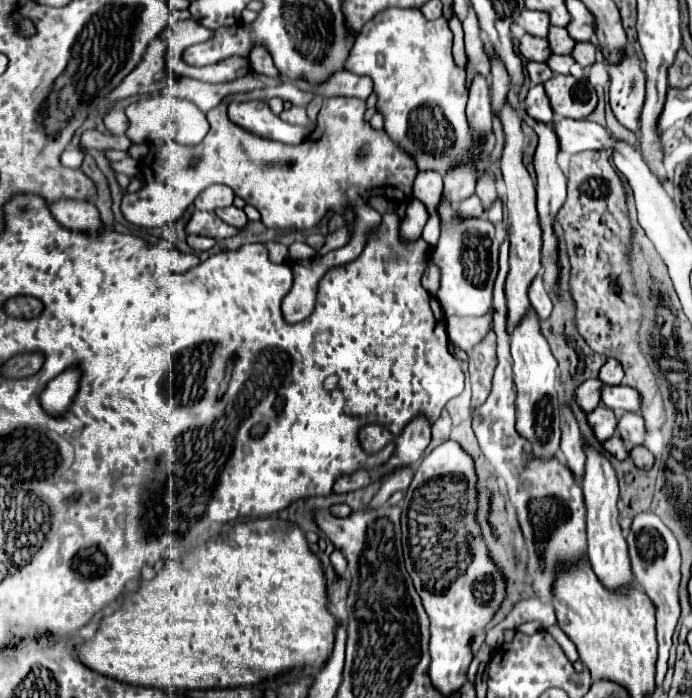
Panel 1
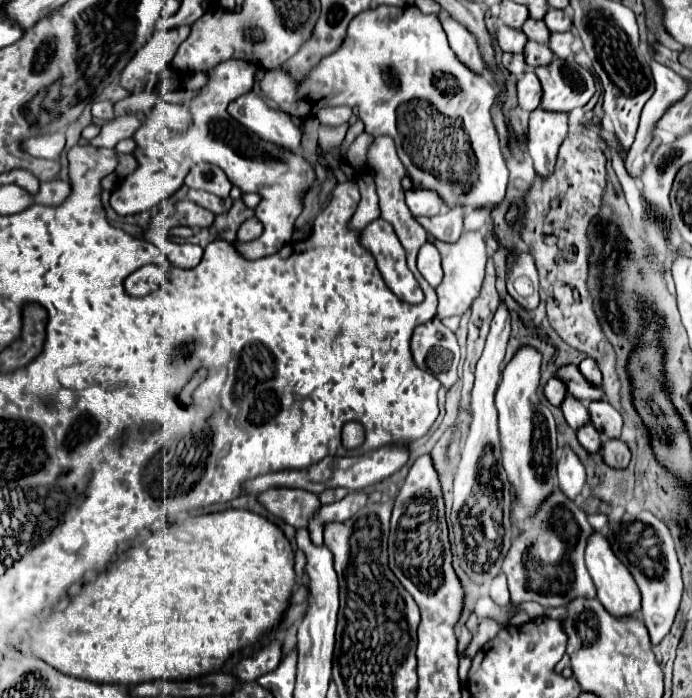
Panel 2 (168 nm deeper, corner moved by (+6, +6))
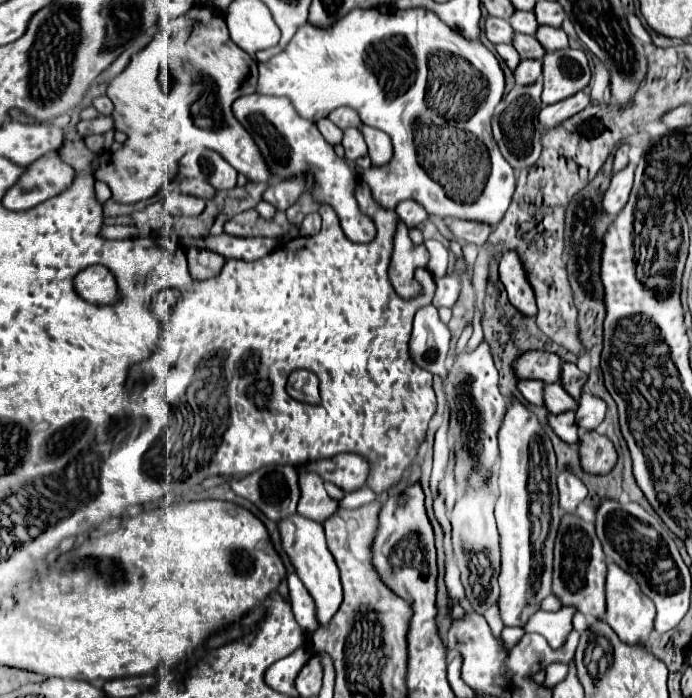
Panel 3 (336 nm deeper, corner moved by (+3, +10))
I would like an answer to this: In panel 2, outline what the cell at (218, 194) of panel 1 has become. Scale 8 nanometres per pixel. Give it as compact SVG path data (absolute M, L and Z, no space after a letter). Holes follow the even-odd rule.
M202 163L192 167L192 171L186 175L186 185L190 189L200 189L200 191L208 191L214 193L218 197L228 197L232 183L228 181L226 173L212 163Z

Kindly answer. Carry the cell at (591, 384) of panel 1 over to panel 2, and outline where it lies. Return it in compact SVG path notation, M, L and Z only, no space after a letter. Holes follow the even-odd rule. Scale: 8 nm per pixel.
M548 379L546 385L542 387L542 393L548 399L548 403L558 407L562 403L562 399L566 397L566 385L560 379Z

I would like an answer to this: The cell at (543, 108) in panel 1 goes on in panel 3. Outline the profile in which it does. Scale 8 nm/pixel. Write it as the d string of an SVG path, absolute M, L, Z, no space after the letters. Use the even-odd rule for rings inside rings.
M523 59L515 69L517 85L533 85L541 75L543 75L543 65L541 61L535 59Z

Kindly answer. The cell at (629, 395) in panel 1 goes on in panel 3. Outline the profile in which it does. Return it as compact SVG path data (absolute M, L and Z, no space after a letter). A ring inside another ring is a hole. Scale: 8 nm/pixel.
M529 351L513 363L519 379L539 379L547 385L561 381L561 365L561 357L547 351Z

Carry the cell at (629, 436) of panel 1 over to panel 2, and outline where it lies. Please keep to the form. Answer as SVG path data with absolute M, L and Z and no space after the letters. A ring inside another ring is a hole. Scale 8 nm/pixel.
M590 401L588 403L588 413L590 421L596 429L600 429L602 437L606 439L616 439L620 437L622 429L622 415L606 401Z

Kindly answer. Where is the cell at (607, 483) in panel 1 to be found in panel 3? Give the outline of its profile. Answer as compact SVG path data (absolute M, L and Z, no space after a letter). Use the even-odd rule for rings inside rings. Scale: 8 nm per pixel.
M613 563L607 565L607 587L605 589L607 589L605 619L613 627L613 631L621 637L621 641L629 645L647 643L647 637L653 631L653 619L655 619L655 605L649 601L649 597L631 579L631 575L627 575L619 565L613 565Z

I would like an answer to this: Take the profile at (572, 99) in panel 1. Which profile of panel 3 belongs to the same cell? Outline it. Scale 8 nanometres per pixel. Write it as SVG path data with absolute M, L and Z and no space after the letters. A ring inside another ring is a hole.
M559 49L543 57L543 103L551 105L573 97L591 81L589 59L583 49Z

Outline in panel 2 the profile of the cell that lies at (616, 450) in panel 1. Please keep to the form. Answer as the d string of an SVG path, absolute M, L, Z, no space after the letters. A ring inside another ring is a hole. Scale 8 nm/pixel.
M590 423L588 425L582 425L578 431L576 431L576 439L578 443L586 449L586 451L598 451L602 447L602 439L600 439L600 431L596 431Z

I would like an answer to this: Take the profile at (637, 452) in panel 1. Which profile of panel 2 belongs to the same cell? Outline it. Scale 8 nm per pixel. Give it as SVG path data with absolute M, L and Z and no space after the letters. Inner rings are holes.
M606 439L600 453L604 463L612 469L626 469L630 463L630 449L620 439Z

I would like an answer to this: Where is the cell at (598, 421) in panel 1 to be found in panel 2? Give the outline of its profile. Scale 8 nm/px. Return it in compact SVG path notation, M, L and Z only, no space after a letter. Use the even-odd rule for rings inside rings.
M568 395L568 397L562 401L560 409L562 409L562 415L564 415L566 423L568 423L572 429L578 429L578 427L582 427L584 423L590 421L590 415L588 415L586 405L580 403L580 401L576 401L572 395Z

